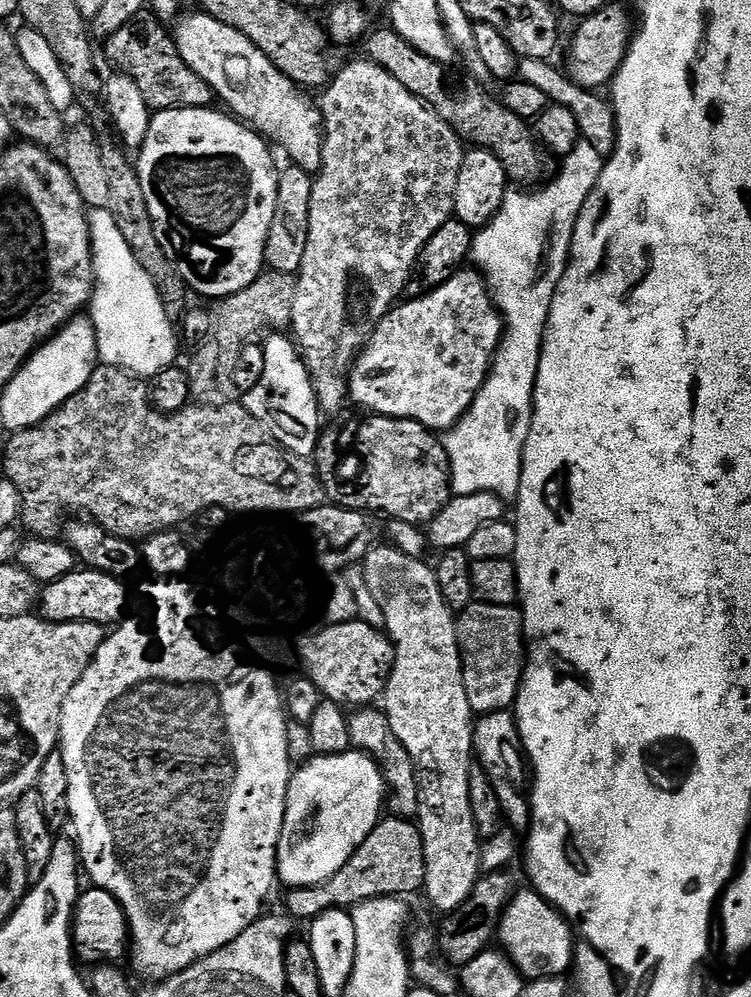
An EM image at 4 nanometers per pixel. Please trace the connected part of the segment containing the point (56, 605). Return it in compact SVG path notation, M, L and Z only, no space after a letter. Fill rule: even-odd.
M77 570L66 574L66 578L58 578L52 584L43 585L38 608L43 619L50 620L53 624L90 622L112 626L125 619L129 611L128 592L124 589L124 584L123 579L115 576L91 570Z

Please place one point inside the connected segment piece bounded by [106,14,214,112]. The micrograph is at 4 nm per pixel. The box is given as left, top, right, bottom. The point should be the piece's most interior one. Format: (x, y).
(143, 50)

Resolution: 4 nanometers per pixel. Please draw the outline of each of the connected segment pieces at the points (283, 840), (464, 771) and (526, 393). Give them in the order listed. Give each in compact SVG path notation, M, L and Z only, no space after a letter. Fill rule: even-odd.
M364 752L312 757L299 765L288 782L286 814L276 847L276 874L289 889L326 882L366 842L386 808L386 789L379 766Z
M374 546L369 549L368 555L362 561L364 569L364 577L366 578L366 586L370 586L370 594L374 594L374 599L378 602L379 608L384 615L384 628L389 640L392 641L392 670L388 677L388 683L384 686L384 695L382 697L382 711L388 717L390 722L390 730L394 730L396 740L402 742L402 746L406 746L406 754L410 754L410 758L416 767L416 777L418 778L418 790L420 791L420 814L418 817L418 827L422 838L424 839L424 853L426 854L426 878L424 879L423 895L428 895L428 900L440 912L451 914L457 908L470 898L470 894L474 890L476 881L482 875L480 867L480 850L482 841L480 835L476 833L474 826L474 814L470 810L470 774L474 767L474 749L472 746L472 730L474 727L474 713L470 706L470 701L466 696L466 689L463 686L463 662L460 657L458 638L456 637L456 619L457 617L446 606L446 602L442 598L442 590L438 590L438 582L436 574L431 563L424 564L423 559L415 560L410 558L401 548L395 546L387 546L388 548L379 548Z
M581 139L580 144L559 161L558 171L543 186L535 190L509 190L497 216L472 237L470 260L477 264L473 265L486 278L488 293L504 317L504 336L500 340L500 349L492 359L492 370L482 390L464 417L442 436L452 471L451 489L457 496L495 492L505 502L512 502L520 495L520 467L524 464L524 447L532 425L532 396L536 392L536 375L544 349L544 334L548 331L550 302L554 302L558 282L562 282L562 274L568 265L578 214L586 198L590 198L590 190L594 190L604 169L604 162L605 157L600 156L594 146Z

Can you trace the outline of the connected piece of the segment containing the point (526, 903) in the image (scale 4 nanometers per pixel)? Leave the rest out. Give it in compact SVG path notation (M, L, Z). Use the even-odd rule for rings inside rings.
M534 890L517 891L511 904L504 910L498 929L498 944L505 956L509 956L512 965L519 970L525 981L550 980L563 977L564 971L574 964L574 928L551 904L547 904Z

